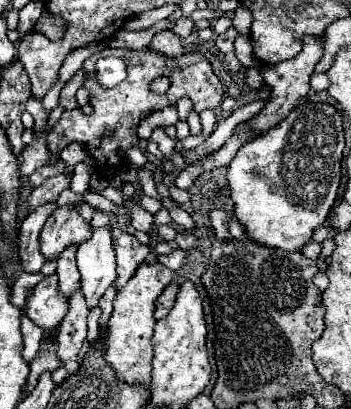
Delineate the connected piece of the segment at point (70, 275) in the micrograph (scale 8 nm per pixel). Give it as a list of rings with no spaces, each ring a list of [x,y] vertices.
[[[70,247],[70,251],[64,251],[58,259],[58,291],[70,299],[72,293],[78,289],[80,285],[80,275],[76,269],[76,247]]]

